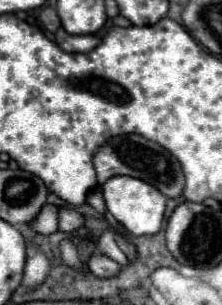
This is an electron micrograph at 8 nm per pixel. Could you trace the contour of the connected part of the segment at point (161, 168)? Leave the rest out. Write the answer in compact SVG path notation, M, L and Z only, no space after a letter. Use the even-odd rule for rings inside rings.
M127 134L127 136L113 136L111 140L107 140L103 146L99 146L99 150L93 154L93 166L97 172L97 182L103 184L105 180L109 180L111 176L133 176L139 180L145 180L149 184L153 184L155 188L159 188L159 192L163 192L167 198L177 198L183 192L185 186L185 176L181 172L179 162L167 152L163 150L159 144L139 136L139 134Z

